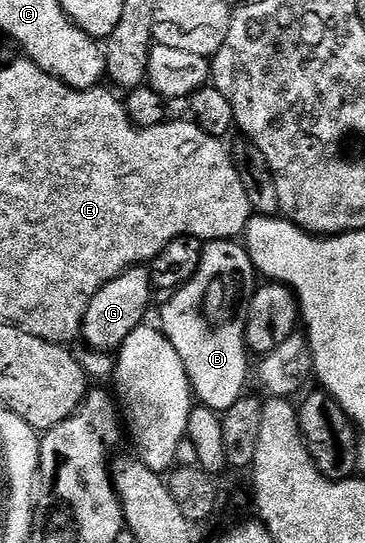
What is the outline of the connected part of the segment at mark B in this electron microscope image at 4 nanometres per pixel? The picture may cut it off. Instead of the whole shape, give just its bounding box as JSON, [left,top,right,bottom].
[161,240,257,414]

